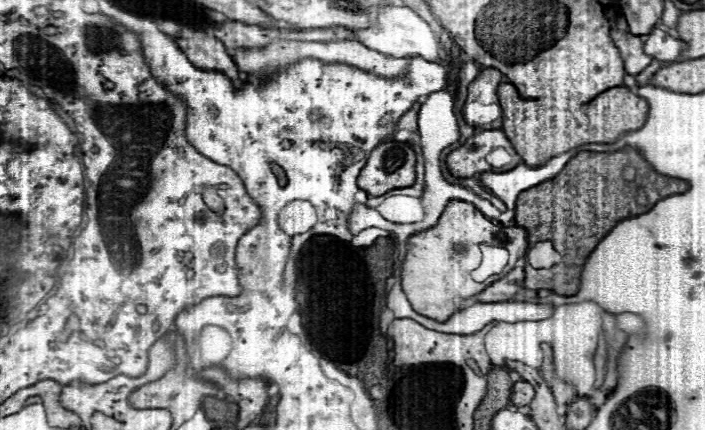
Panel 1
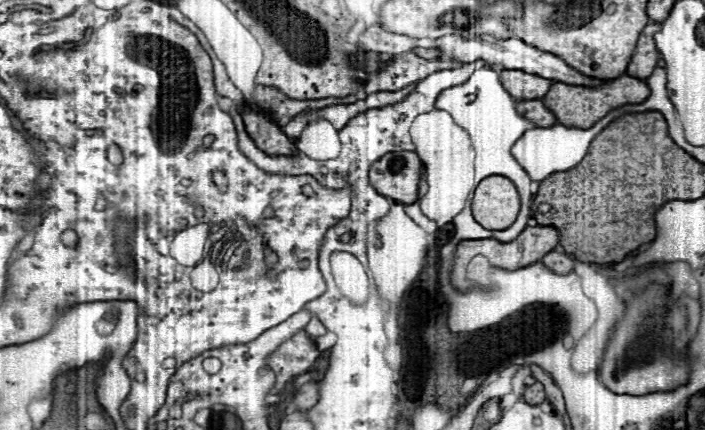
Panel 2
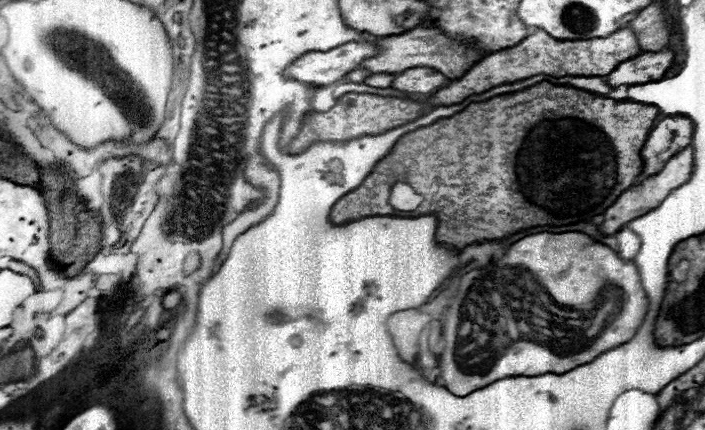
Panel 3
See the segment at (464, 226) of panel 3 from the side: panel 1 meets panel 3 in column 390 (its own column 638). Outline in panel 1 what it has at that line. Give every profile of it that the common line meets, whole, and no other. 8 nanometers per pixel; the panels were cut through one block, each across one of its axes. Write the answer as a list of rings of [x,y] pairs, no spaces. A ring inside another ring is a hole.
[[[628,146],[618,152],[578,152],[554,180],[524,190],[516,202],[516,226],[528,230],[530,248],[538,242],[552,242],[556,252],[562,256],[560,264],[552,266],[550,270],[526,266],[524,286],[534,290],[546,288],[562,296],[574,296],[580,288],[580,274],[586,258],[598,246],[598,242],[618,222],[642,214],[642,206],[634,202],[634,190],[638,188],[648,192],[648,202],[652,206],[666,196],[686,192],[688,182],[656,172],[636,148]],[[626,166],[636,170],[636,178],[630,184],[622,176]]]

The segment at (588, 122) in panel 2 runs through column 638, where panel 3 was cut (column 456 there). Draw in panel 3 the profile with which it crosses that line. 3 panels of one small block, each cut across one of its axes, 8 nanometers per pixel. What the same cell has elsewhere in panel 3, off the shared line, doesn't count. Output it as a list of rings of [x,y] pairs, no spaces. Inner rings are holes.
[[[536,28],[530,36],[526,36],[516,46],[484,56],[462,78],[452,80],[448,84],[448,88],[446,86],[440,88],[432,96],[430,104],[458,104],[472,94],[480,94],[494,86],[524,80],[524,78],[530,78],[536,74],[548,74],[548,76],[556,76],[556,78],[560,78],[560,76],[606,76],[620,62],[630,60],[638,54],[642,54],[642,50],[640,50],[638,38],[632,28],[620,28],[612,36],[592,38],[592,40],[556,40],[556,38],[548,36],[544,30]]]

